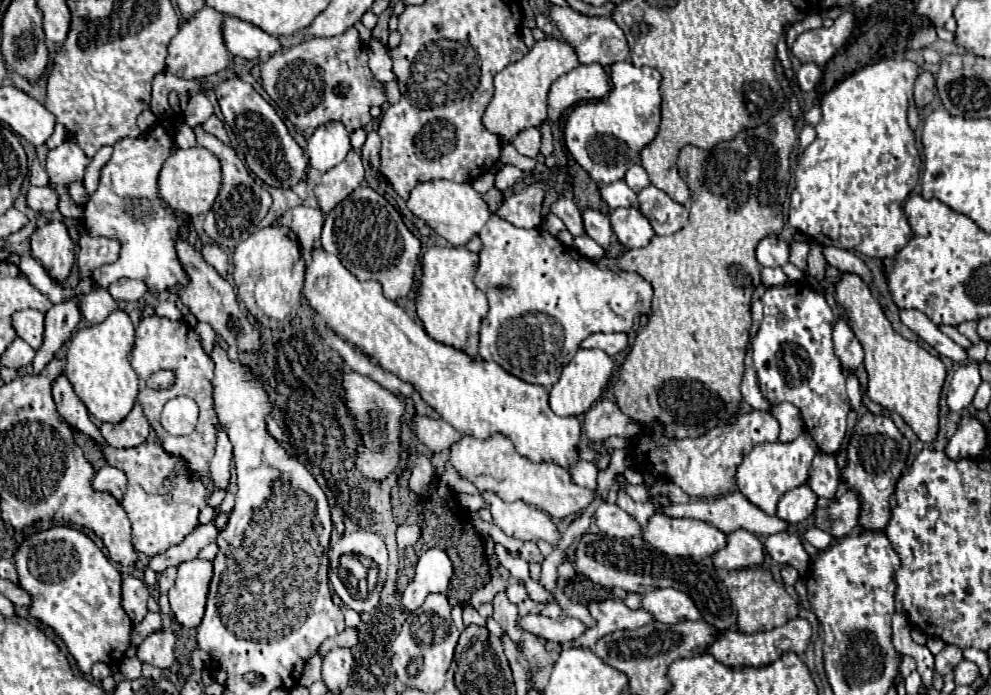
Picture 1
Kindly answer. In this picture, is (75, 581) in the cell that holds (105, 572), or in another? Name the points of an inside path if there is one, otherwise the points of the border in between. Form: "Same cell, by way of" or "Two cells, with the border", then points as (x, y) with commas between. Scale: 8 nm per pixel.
Same cell, by way of (105, 569), (80, 576)

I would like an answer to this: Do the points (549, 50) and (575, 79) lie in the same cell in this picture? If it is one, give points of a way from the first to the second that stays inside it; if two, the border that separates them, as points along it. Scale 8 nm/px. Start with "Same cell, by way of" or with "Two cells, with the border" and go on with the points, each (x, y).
Two cells, with the border (548, 119), (548, 98), (552, 84), (558, 78), (560, 78), (560, 76), (563, 76), (564, 74), (570, 72), (570, 70), (573, 70), (579, 63)

